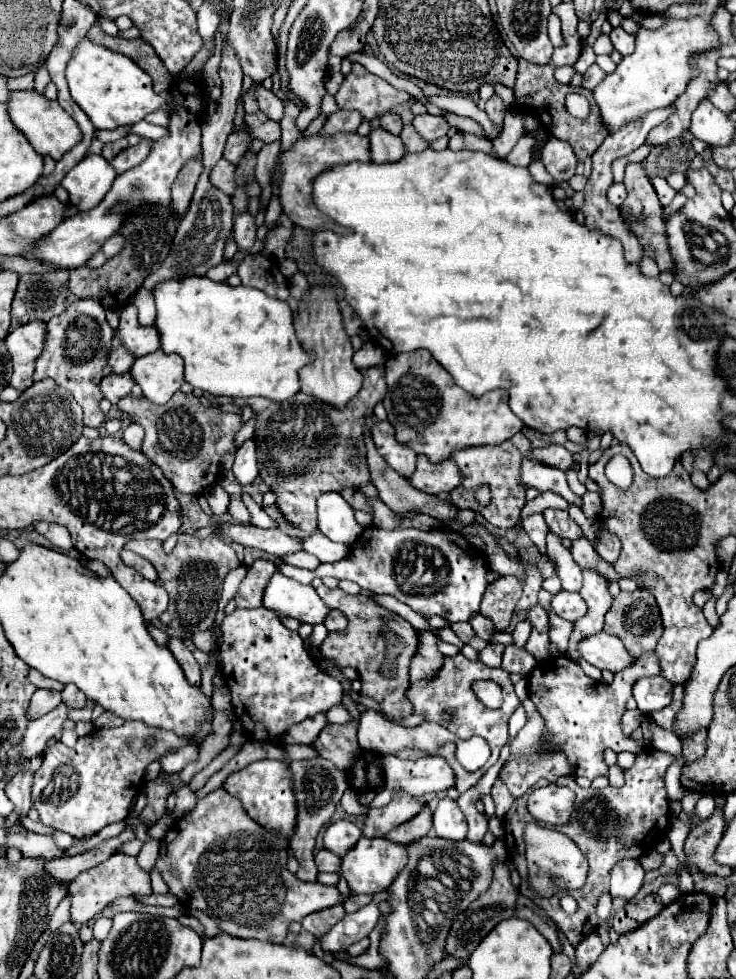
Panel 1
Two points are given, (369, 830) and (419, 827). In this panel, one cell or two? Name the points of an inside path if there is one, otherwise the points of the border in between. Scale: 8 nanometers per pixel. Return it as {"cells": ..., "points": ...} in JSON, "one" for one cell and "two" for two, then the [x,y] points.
{"cells":"two","points":[[385,838],[385,835],[388,835],[395,827],[400,827],[403,823],[413,820],[413,817],[421,814],[421,811],[424,811],[424,809]]}

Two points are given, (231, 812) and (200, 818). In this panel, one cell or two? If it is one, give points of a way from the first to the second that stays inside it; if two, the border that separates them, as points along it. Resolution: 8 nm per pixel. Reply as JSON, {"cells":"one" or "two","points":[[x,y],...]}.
{"cells":"one","points":[[216,818]]}

